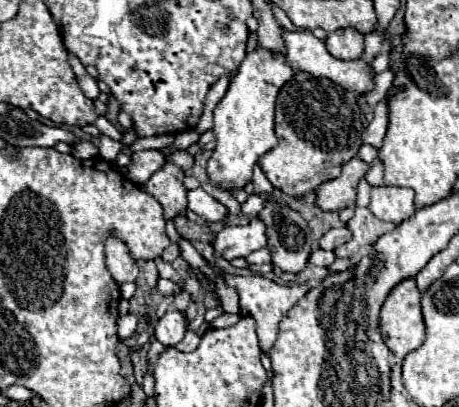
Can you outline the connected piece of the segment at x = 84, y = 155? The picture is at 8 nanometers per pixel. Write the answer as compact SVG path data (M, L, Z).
M79 141L77 145L71 147L73 155L79 159L89 159L89 157L97 157L97 147L91 145L89 141Z

